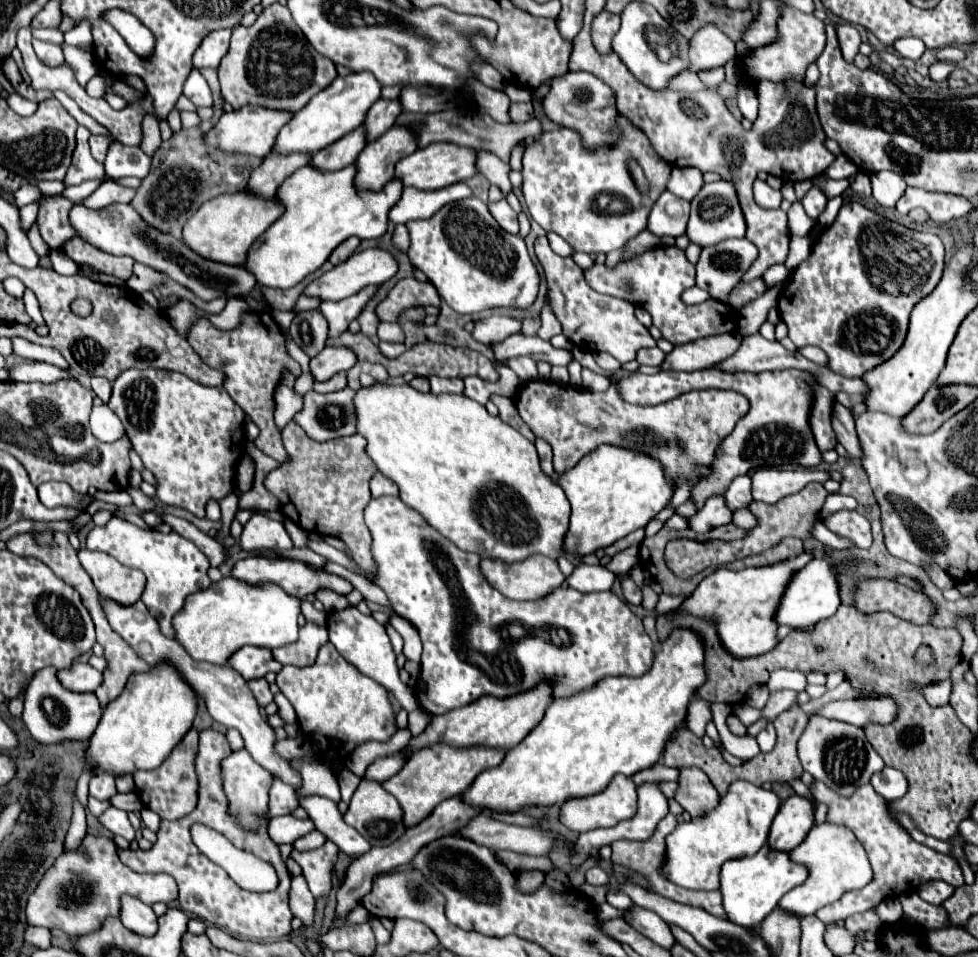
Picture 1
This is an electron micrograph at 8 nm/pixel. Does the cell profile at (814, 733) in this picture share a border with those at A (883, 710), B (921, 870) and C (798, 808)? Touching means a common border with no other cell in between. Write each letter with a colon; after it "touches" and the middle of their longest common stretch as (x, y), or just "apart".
A: touches (840, 719)
B: touches (838, 792)
C: apart

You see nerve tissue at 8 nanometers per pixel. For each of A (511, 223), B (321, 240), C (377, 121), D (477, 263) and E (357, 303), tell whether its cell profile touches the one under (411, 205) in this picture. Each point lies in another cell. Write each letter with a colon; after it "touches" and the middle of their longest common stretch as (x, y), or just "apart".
A: apart
B: touches (394, 203)
C: apart
D: touches (438, 209)
E: apart

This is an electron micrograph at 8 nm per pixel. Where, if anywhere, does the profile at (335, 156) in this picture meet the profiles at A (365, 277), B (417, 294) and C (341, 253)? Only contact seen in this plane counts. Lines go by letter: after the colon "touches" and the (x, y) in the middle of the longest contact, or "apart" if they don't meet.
A: apart
B: apart
C: apart

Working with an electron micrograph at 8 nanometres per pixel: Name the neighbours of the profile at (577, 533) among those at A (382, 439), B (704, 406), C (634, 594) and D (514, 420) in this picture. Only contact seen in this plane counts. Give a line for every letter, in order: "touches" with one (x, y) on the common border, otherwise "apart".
A: touches (569, 511)
B: touches (629, 449)
C: apart
D: apart

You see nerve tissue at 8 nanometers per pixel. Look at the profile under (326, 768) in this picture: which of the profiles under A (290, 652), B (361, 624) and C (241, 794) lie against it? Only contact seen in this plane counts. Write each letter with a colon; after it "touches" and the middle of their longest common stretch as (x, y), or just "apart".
A: touches (309, 664)
B: touches (358, 669)
C: touches (268, 799)

